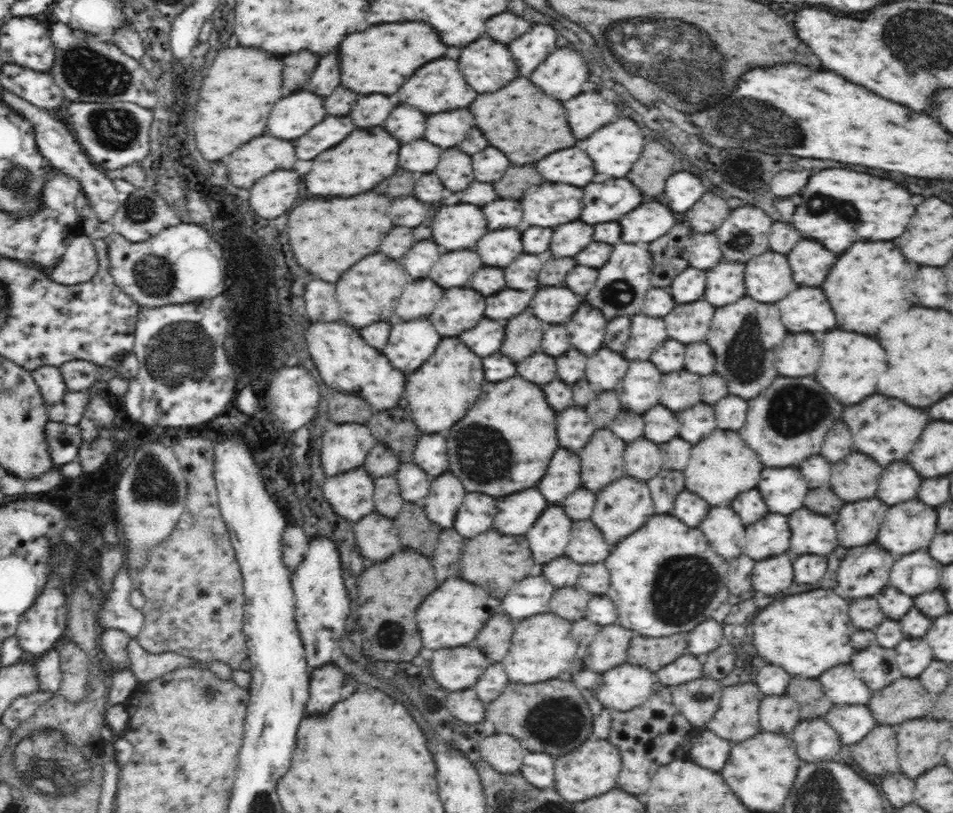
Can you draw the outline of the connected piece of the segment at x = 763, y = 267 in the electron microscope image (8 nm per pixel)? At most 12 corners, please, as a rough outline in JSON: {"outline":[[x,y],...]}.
{"outline":[[784,254],[746,262],[746,292],[778,302],[798,284]]}

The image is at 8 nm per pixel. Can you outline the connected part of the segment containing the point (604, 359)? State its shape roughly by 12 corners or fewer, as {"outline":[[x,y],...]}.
{"outline":[[602,348],[588,358],[586,380],[610,391],[626,376],[628,360]]}

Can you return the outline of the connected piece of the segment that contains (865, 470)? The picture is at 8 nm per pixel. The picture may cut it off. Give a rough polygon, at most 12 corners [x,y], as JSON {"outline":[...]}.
{"outline":[[866,454],[832,464],[844,500],[872,498],[882,466]]}

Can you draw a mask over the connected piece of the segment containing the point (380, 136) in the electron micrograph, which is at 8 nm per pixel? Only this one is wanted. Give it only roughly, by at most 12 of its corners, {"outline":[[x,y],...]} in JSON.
{"outline":[[354,130],[312,160],[308,192],[354,196],[398,168],[400,142]]}

